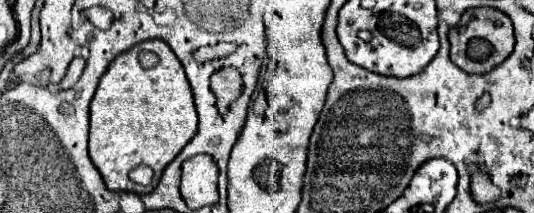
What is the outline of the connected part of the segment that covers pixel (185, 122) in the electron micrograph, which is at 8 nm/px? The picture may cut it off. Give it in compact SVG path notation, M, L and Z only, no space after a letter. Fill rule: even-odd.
M146 40L140 42L136 46L132 46L130 50L126 50L124 54L116 56L108 70L104 72L104 76L98 82L96 94L90 102L90 160L94 162L94 166L98 168L98 172L104 178L104 184L108 190L114 192L136 192L136 194L148 194L156 188L164 168L180 154L180 150L192 140L192 136L196 134L196 124L198 124L198 114L194 108L194 98L192 98L192 90L190 84L186 80L186 72L180 64L180 60L176 58L176 54L172 52L172 48L164 42L164 40ZM140 50L152 50L158 54L160 62L154 68L142 68L138 62L138 52ZM140 164L146 164L154 170L152 182L148 186L136 184L128 178L128 172Z

